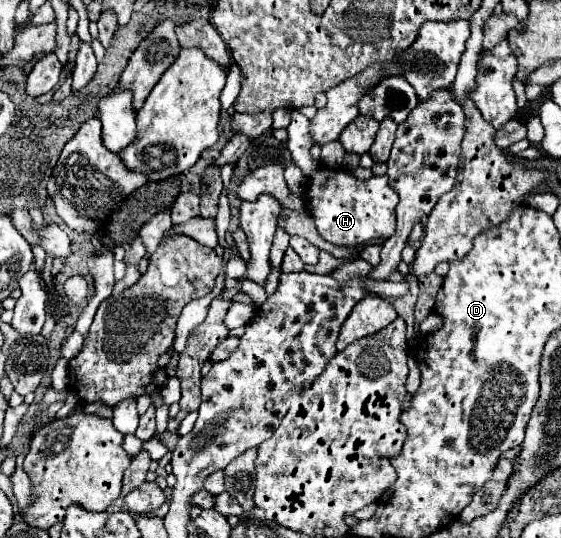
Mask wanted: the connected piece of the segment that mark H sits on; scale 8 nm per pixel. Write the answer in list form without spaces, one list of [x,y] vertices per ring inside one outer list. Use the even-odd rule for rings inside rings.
[[[295,110],[291,124],[287,126],[287,148],[297,162],[297,166],[303,170],[305,178],[309,180],[307,188],[307,210],[311,212],[315,226],[319,234],[345,248],[353,248],[361,242],[381,238],[387,240],[395,232],[395,204],[397,204],[397,192],[389,186],[387,176],[371,176],[369,180],[361,182],[347,174],[345,170],[319,170],[321,166],[313,162],[309,150],[311,150],[311,136],[309,136],[309,120]]]

